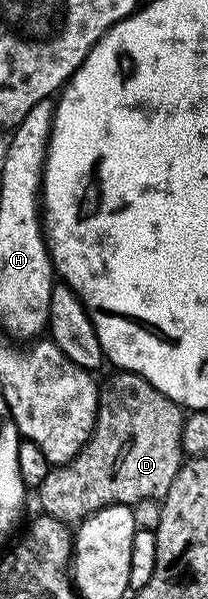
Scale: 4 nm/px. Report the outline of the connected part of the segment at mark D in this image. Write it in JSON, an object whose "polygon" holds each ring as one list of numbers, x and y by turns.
{"polygon":[[116,370,107,380,102,380,99,389,99,408,95,427,87,438,87,444,69,462,52,466,51,472,37,488,42,514,52,515,68,525,78,524,95,511,114,503,136,505,142,499,162,501,177,477,179,467,185,461,181,433,183,432,184,408,173,402,165,393,153,389,149,381,131,371]]}

